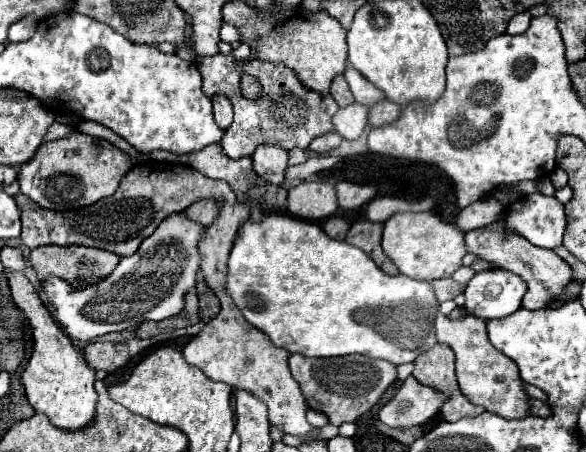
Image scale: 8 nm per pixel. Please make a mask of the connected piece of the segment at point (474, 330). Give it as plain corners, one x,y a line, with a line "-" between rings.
436,313
434,329
438,343
446,343
456,353
458,385
460,391
470,399
470,403
482,405
486,411
506,419
522,419
532,415
530,397
524,391
524,381
520,379
518,365
490,343
486,323
482,323
482,319
474,319
472,315
466,315
462,319
450,319
442,313

